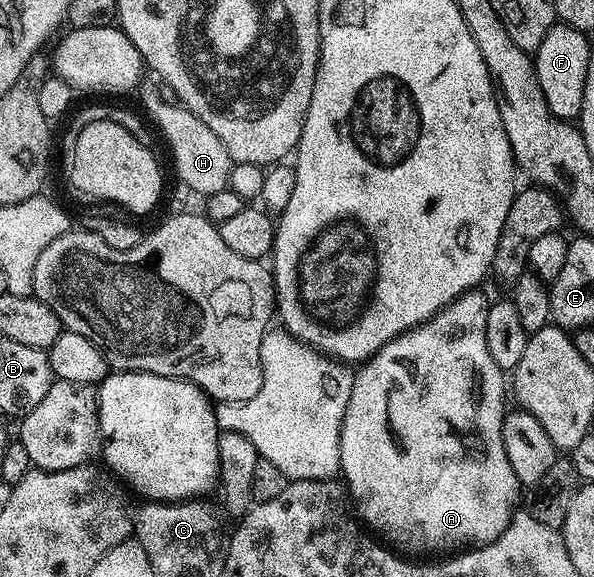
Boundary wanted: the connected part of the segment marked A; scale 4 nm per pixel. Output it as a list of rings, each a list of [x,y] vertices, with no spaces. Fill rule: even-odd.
[[[481,289],[466,291],[456,302],[449,303],[444,310],[437,312],[426,323],[421,323],[420,326],[406,332],[398,339],[393,339],[387,346],[377,351],[372,358],[365,361],[353,377],[351,397],[347,403],[347,413],[343,417],[341,426],[340,474],[343,476],[355,511],[355,506],[357,506],[356,514],[359,516],[360,522],[366,528],[376,532],[386,544],[392,545],[398,552],[408,553],[413,557],[429,557],[432,556],[429,555],[432,551],[453,553],[458,549],[483,547],[486,543],[495,541],[499,537],[499,533],[503,533],[510,516],[518,506],[519,484],[515,477],[515,469],[511,469],[511,461],[507,461],[507,453],[503,449],[503,433],[501,432],[507,414],[507,406],[505,407],[507,375],[499,365],[495,365],[495,361],[487,349],[487,313],[490,300],[485,299],[483,292],[484,290]]]

